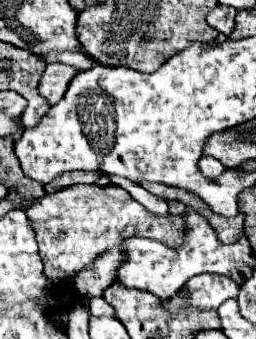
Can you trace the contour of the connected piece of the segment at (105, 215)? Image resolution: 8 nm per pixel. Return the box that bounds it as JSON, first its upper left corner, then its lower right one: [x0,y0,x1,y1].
[27,185,185,293]

